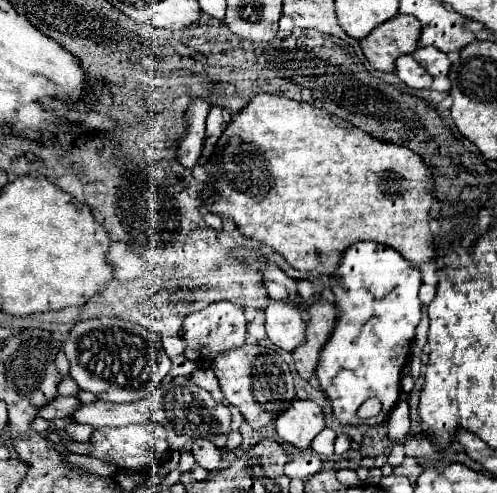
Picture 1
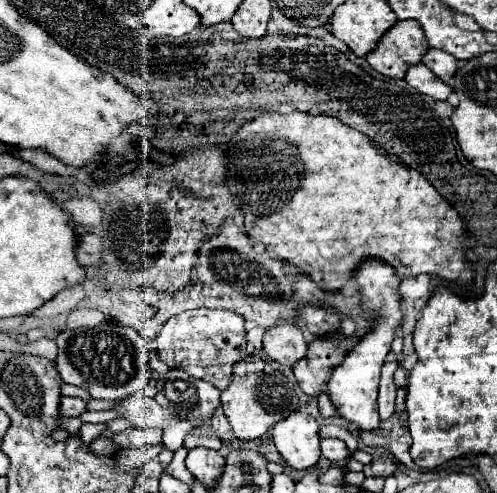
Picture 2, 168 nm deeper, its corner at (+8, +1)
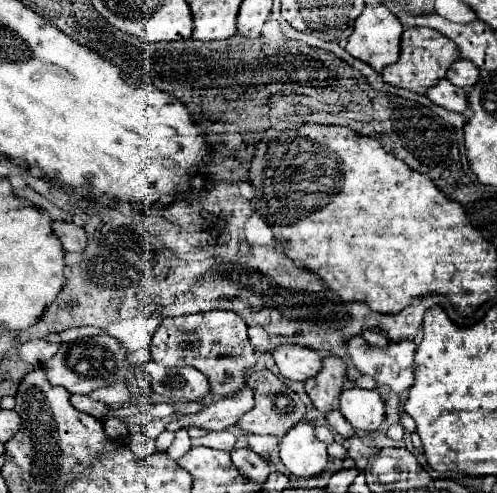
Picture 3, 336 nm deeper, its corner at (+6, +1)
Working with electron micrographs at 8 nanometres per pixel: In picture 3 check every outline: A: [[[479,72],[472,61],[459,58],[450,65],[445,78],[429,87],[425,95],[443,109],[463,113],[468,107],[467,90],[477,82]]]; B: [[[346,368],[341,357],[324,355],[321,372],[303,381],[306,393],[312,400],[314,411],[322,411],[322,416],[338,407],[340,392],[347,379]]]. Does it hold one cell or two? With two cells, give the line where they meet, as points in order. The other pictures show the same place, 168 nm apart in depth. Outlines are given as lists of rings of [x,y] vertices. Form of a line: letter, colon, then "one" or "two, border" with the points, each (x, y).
A: two, border (444, 78), (455, 84), (466, 90)
B: one

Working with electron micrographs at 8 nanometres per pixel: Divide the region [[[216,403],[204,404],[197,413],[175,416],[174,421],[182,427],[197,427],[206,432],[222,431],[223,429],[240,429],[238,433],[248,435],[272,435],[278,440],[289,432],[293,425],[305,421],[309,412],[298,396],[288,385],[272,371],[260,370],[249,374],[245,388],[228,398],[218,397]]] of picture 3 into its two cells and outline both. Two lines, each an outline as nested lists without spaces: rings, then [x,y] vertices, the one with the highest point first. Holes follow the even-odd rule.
[[[260,370],[249,374],[245,381],[245,388],[253,393],[254,405],[252,409],[246,411],[239,417],[234,429],[240,429],[238,433],[248,435],[272,435],[278,440],[289,432],[293,425],[299,424],[299,421],[305,421],[309,412],[298,396],[298,393],[292,391],[288,385],[272,371]]]
[[[242,388],[235,395],[228,398],[218,397],[216,403],[204,404],[197,413],[181,414],[175,416],[174,421],[182,427],[197,427],[206,432],[232,429],[239,417],[254,405],[253,393],[247,388]]]

